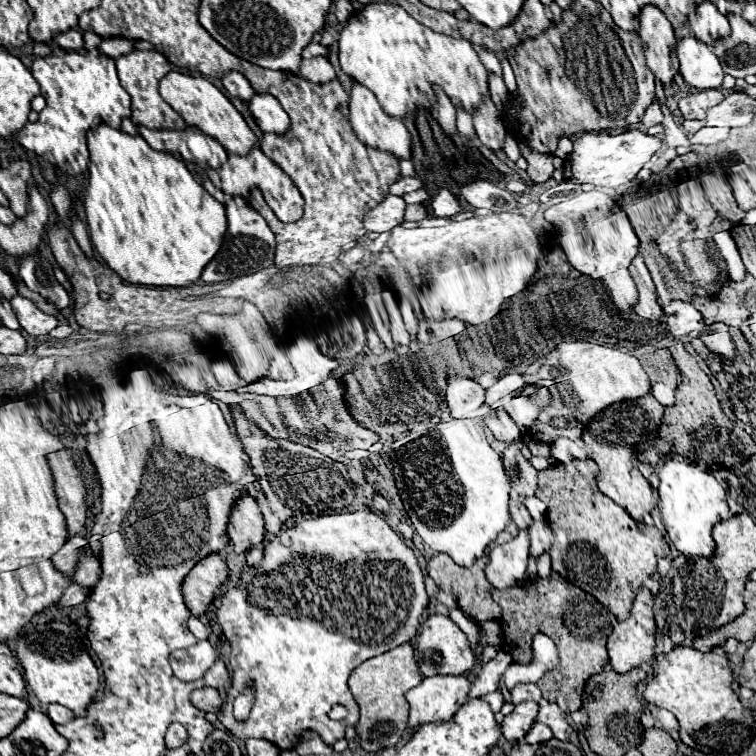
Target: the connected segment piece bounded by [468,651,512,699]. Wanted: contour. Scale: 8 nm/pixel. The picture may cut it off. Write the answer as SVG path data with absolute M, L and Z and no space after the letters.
M500 651L490 663L482 665L482 667L480 667L480 673L478 673L476 679L474 679L474 685L472 685L470 693L468 693L468 697L470 697L470 699L478 699L478 697L484 697L484 695L496 691L496 689L498 689L500 675L506 671L506 667L508 667L510 663L512 663L510 653Z

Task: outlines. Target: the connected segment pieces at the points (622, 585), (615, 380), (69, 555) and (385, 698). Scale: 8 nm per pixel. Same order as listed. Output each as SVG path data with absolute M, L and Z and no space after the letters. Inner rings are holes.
M592 459L554 465L540 471L536 497L548 505L548 525L554 533L550 549L552 569L566 581L594 595L618 619L626 619L642 581L656 573L658 559L668 555L668 544L670 558L674 559L680 552L656 527L648 527L654 525L651 512L645 522L634 521L622 507L610 501L610 497L600 493L596 473L598 467Z
M584 341L560 343L548 353L544 365L536 375L526 375L526 383L546 385L552 393L552 403L538 415L530 433L532 439L552 443L558 437L578 439L582 429L596 413L612 403L624 399L638 399L650 393L650 381L636 357L622 353L614 347L592 345Z
M74 535L74 541L66 541L66 545L52 557L52 563L54 567L64 573L66 577L72 577L74 571L76 571L76 565L78 565L78 553L80 549L84 549L88 545L86 537L82 535Z
M410 643L394 647L378 657L372 657L358 665L350 679L348 687L360 705L360 719L356 725L356 733L360 739L360 747L368 753L380 753L386 747L392 747L400 741L406 725L408 725L408 701L406 693L422 681L420 669L414 661L414 649Z

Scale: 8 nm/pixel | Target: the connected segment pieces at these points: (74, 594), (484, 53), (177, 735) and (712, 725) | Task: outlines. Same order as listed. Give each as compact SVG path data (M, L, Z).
M72 581L72 583L66 587L66 591L62 593L58 605L60 605L60 607L76 607L76 605L84 603L86 597L88 597L88 589L84 589L82 585L78 585L78 583Z
M476 45L474 49L476 49L476 53L478 53L480 61L484 63L484 67L486 67L488 71L492 71L492 73L496 73L496 75L502 75L500 61L498 61L498 57L496 57L492 51L488 51L488 49L482 49L480 45Z
M172 723L166 733L166 745L168 747L180 747L186 743L186 729L180 723Z
M674 647L670 653L662 653L654 659L654 677L644 689L644 699L656 707L664 707L676 715L680 723L680 739L684 745L698 749L702 753L724 755L724 753L738 753L746 749L754 737L754 719L750 711L738 701L736 693L732 691L732 669L728 665L728 657L722 647L716 647L708 653L696 651L692 647Z

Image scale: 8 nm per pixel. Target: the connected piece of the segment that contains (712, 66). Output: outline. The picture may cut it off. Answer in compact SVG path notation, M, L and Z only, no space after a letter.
M690 35L678 43L676 51L680 61L680 73L690 87L699 90L720 89L724 71L718 57L708 45Z

